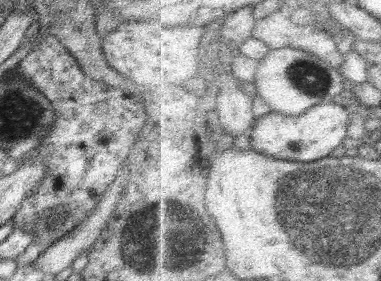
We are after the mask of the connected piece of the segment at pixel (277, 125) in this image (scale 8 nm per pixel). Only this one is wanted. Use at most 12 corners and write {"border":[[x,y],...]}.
{"border":[[330,101],[301,117],[271,112],[253,150],[315,162],[350,138],[352,111]]}

